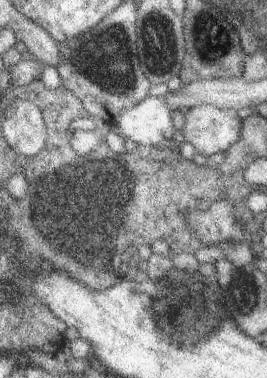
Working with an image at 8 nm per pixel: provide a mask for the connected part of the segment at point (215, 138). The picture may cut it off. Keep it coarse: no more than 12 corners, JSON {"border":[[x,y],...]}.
{"border":[[200,104],[184,112],[182,132],[196,153],[225,152],[240,139],[234,108]]}

